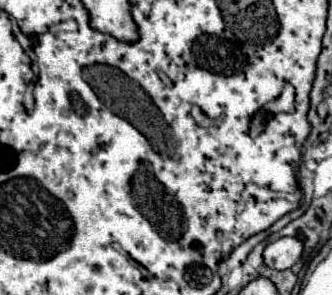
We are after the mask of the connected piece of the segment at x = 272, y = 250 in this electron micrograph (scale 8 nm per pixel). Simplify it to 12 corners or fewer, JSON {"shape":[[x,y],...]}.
{"shape":[[278,238],[264,248],[264,264],[292,268],[302,254],[300,238]]}

